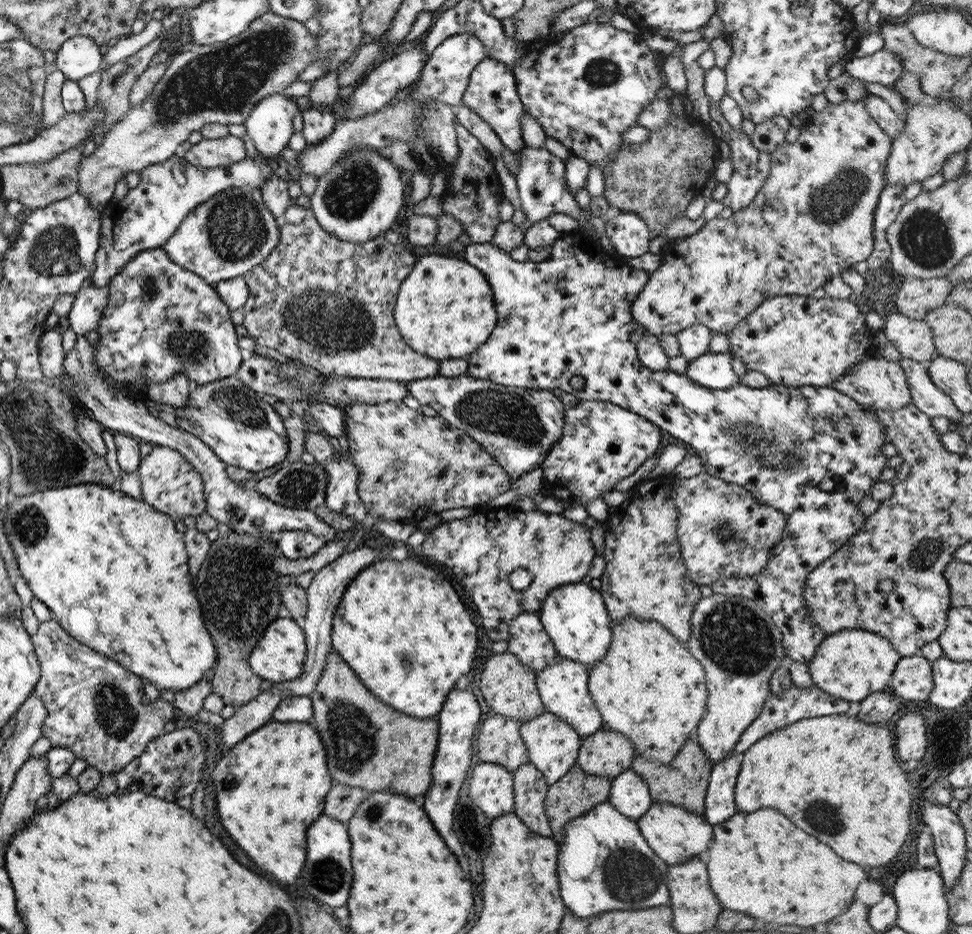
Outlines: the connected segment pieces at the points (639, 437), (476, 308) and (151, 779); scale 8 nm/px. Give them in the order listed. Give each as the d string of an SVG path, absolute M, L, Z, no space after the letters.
M579 401L572 408L564 411L562 433L538 466L542 472L540 492L545 496L557 498L566 506L584 505L589 500L601 498L603 492L609 492L622 478L633 474L644 460L657 454L659 444L661 444L660 428L650 420L611 402Z
M441 254L417 259L399 286L392 315L403 342L438 362L467 357L487 341L496 324L491 288L483 274L464 259Z
M178 726L168 733L155 737L141 755L115 773L115 793L127 794L141 791L146 795L175 803L182 796L191 794L200 780L204 765L203 736L189 727Z

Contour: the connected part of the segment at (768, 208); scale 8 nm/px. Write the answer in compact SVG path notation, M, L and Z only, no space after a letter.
M863 100L859 101L843 101L839 104L829 105L821 110L820 112L816 112L813 115L812 120L805 123L800 127L800 133L797 139L791 143L785 143L783 141L779 146L771 152L770 155L770 171L765 179L765 182L762 184L762 187L757 191L757 194L751 199L751 202L743 209L736 210L733 212L732 216L729 218L719 218L718 216L706 222L696 233L691 234L690 236L679 238L678 241L673 241L672 243L666 243L665 247L661 250L660 255L660 266L656 268L655 271L650 273L650 276L647 280L647 284L644 284L641 292L637 294L637 298L633 300L633 304L631 304L631 316L632 319L643 329L646 333L650 333L652 336L659 337L659 335L663 334L671 334L677 335L679 331L683 331L686 327L691 326L692 324L702 324L707 327L709 331L713 334L727 334L738 322L741 322L743 318L747 316L753 309L757 309L757 306L761 305L763 301L767 301L767 298L775 297L775 296L788 296L788 295L798 295L799 297L810 297L817 295L823 285L829 281L832 277L840 276L847 268L851 268L857 262L862 262L862 260L866 260L869 256L869 253L872 251L872 218L873 211L875 210L875 205L877 204L877 199L879 193L884 189L884 168L886 163L887 155L890 151L890 138L878 127L878 124L870 117L870 114L867 112L866 106L864 105Z

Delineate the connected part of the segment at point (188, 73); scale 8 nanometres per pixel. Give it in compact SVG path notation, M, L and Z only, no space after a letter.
M266 12L261 16L255 18L251 21L251 24L234 37L228 38L225 42L215 43L214 45L193 45L189 51L175 53L169 66L165 70L165 74L159 78L155 83L153 90L149 93L147 99L143 100L139 106L130 107L130 109L125 113L125 116L116 122L106 133L102 135L101 143L93 148L87 156L83 156L78 164L78 187L77 192L85 197L85 200L96 210L102 211L107 206L108 202L113 200L113 193L115 192L115 187L117 184L121 184L123 177L128 172L138 173L142 168L149 166L150 164L157 164L159 162L164 162L170 156L173 156L175 148L179 146L185 140L188 140L190 132L195 130L199 131L202 126L207 123L221 123L225 125L229 124L244 124L246 116L251 112L251 109L259 100L267 95L272 95L275 93L282 92L284 88L287 88L292 82L297 81L299 73L303 71L308 65L314 60L316 56L316 38L303 26L303 23L297 22L296 20L291 20L290 18L283 18L282 16L271 14L271 12Z

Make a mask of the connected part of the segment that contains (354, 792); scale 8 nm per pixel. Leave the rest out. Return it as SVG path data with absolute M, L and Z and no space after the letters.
M346 784L333 786L325 796L323 814L336 818L339 822L346 823L357 810L357 806L365 798L365 792L359 788L351 788Z

